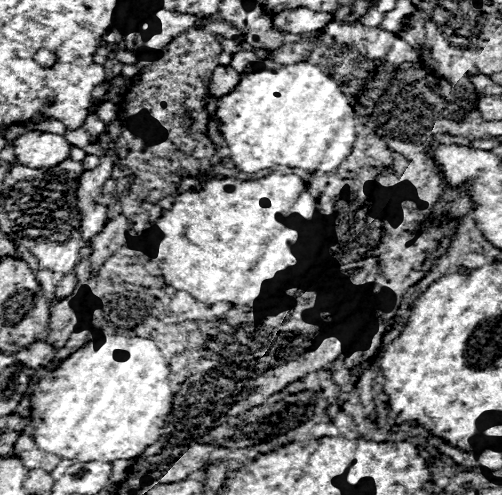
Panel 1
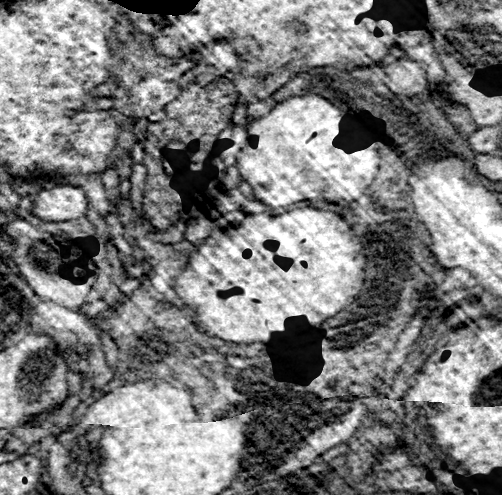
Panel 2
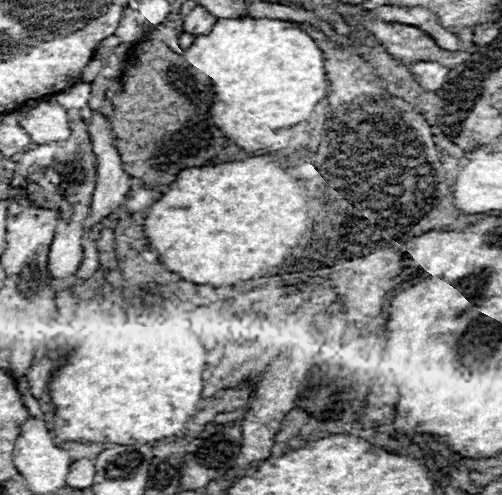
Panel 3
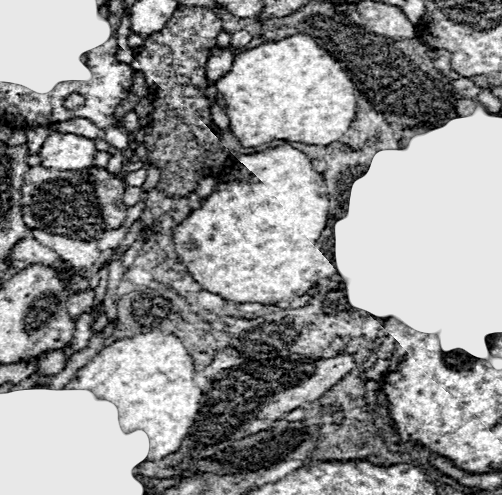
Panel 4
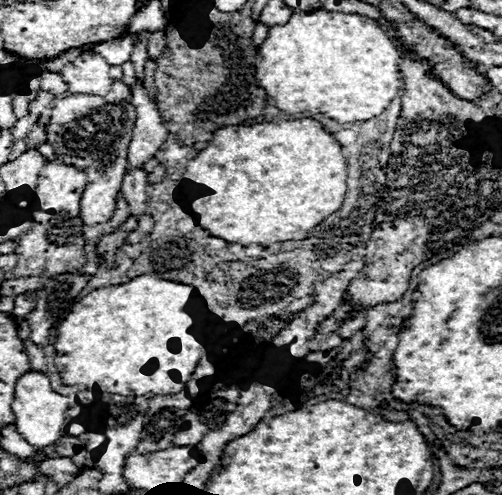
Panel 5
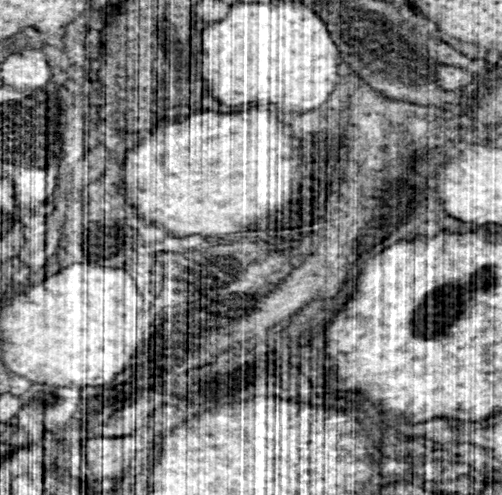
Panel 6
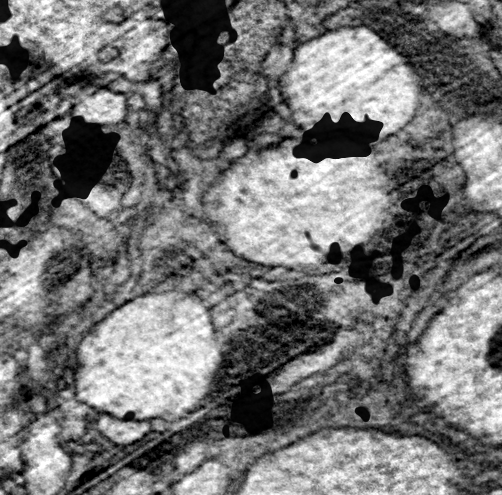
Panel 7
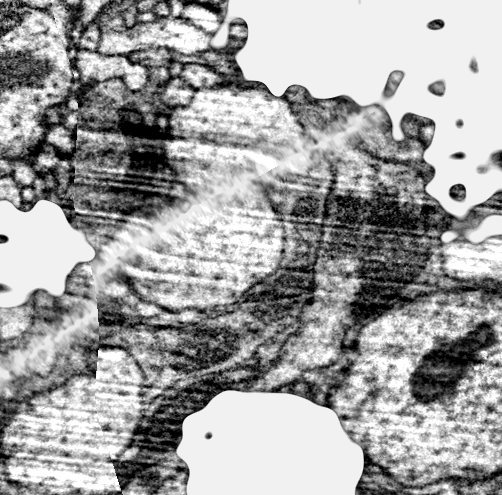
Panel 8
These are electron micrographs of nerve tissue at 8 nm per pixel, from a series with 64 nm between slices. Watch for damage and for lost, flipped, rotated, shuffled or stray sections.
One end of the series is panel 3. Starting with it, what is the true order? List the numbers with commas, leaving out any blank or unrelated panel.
3, 5, 8, 6, 1, 4, 7, 2

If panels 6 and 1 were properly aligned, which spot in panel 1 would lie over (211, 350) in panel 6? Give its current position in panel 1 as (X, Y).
(261, 391)

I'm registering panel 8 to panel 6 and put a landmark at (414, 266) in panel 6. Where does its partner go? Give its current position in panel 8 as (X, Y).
(414, 328)

